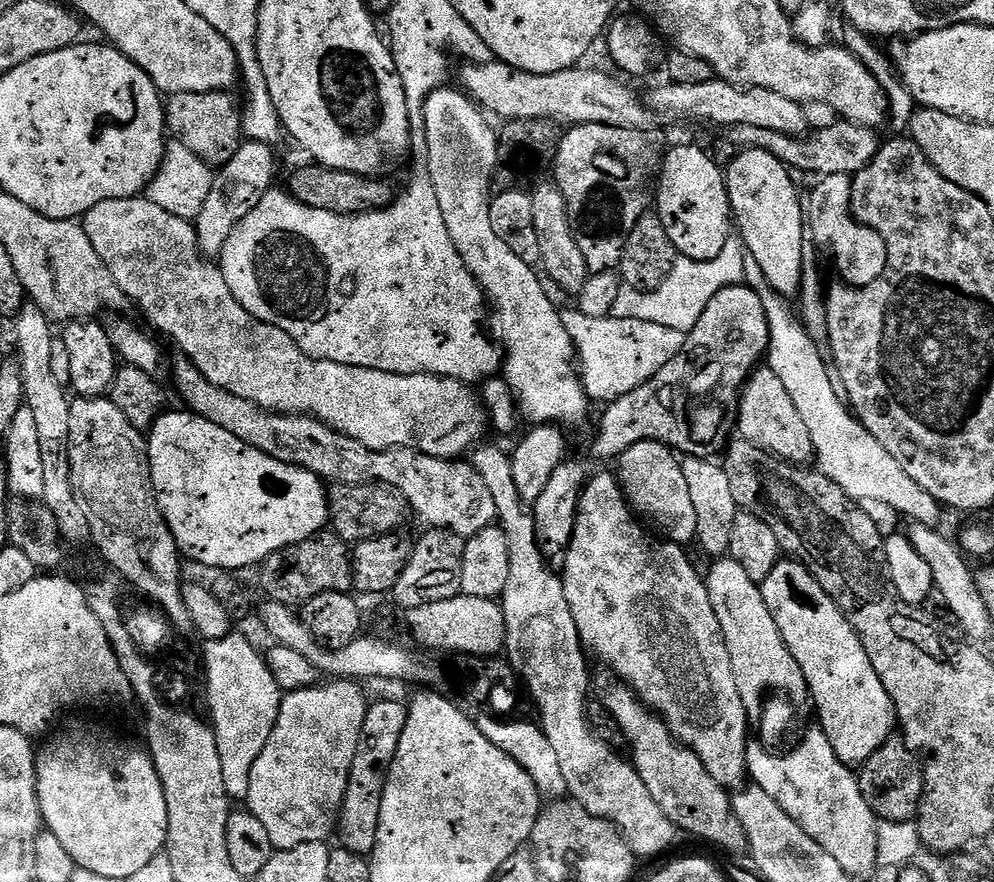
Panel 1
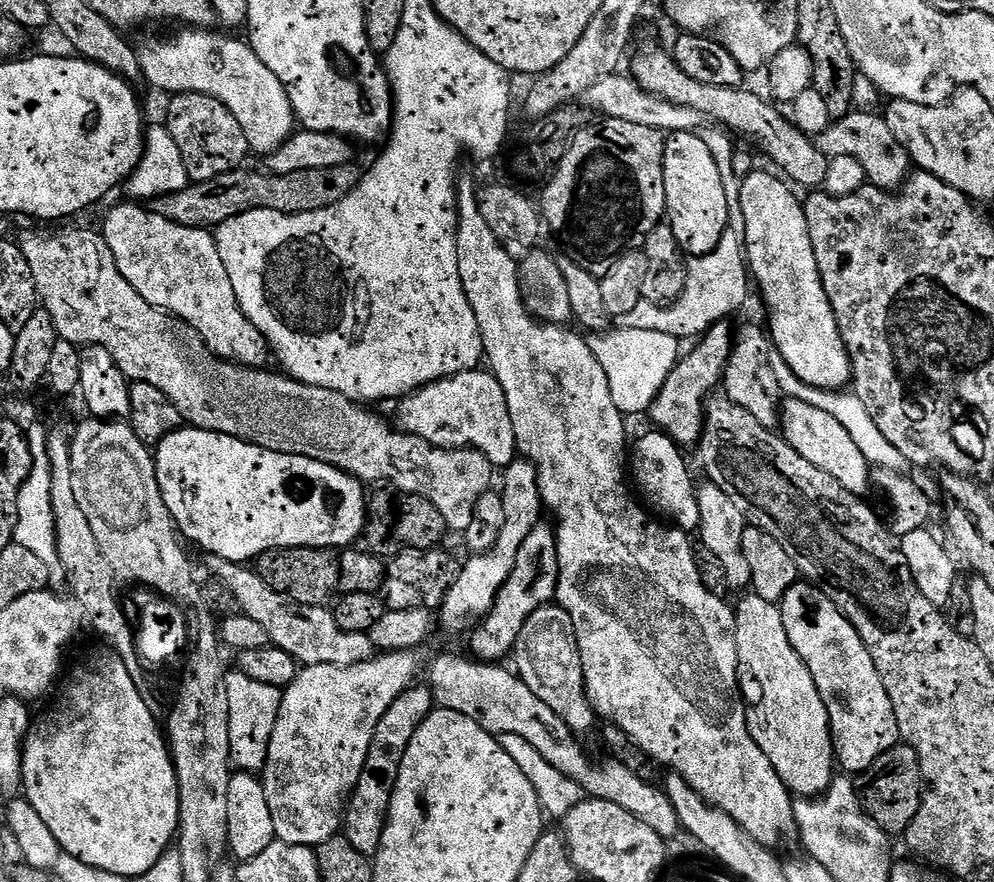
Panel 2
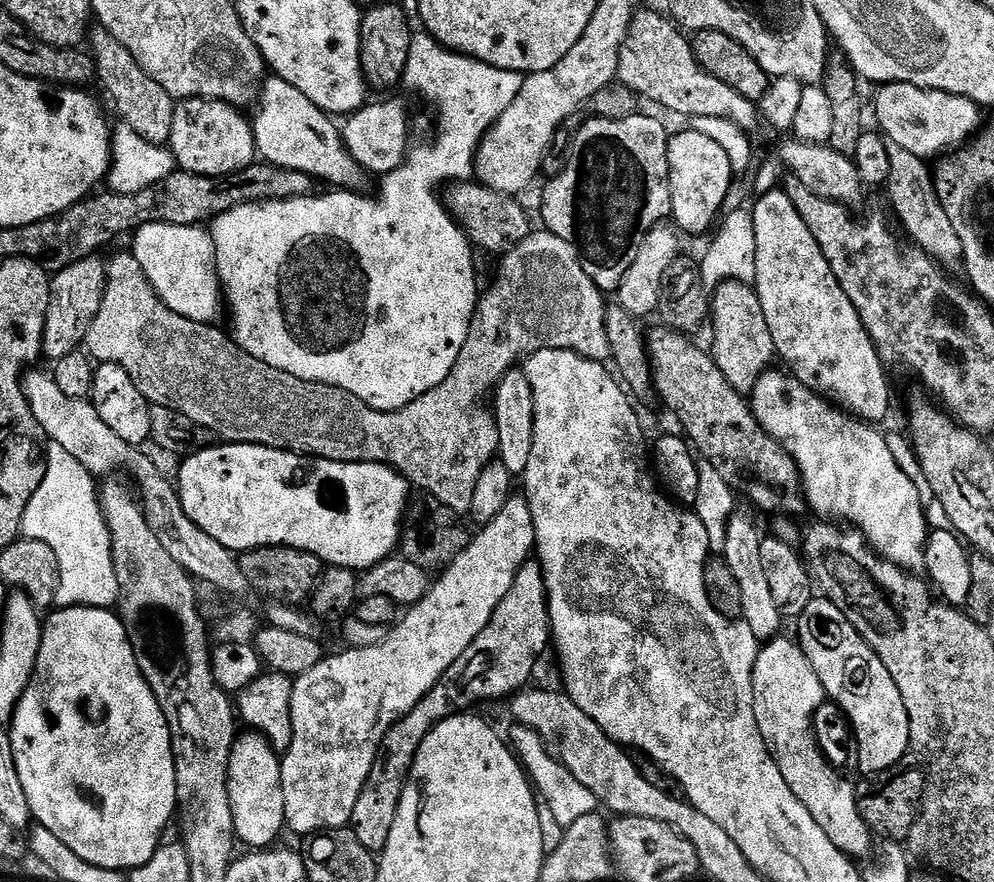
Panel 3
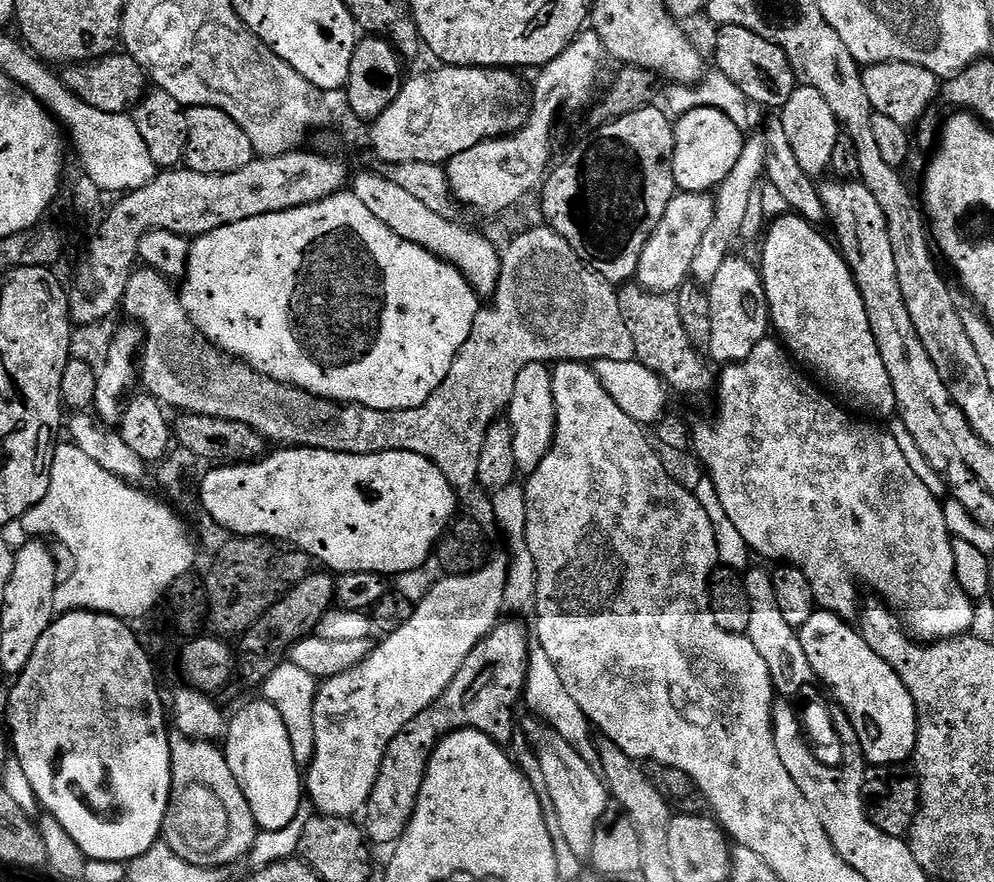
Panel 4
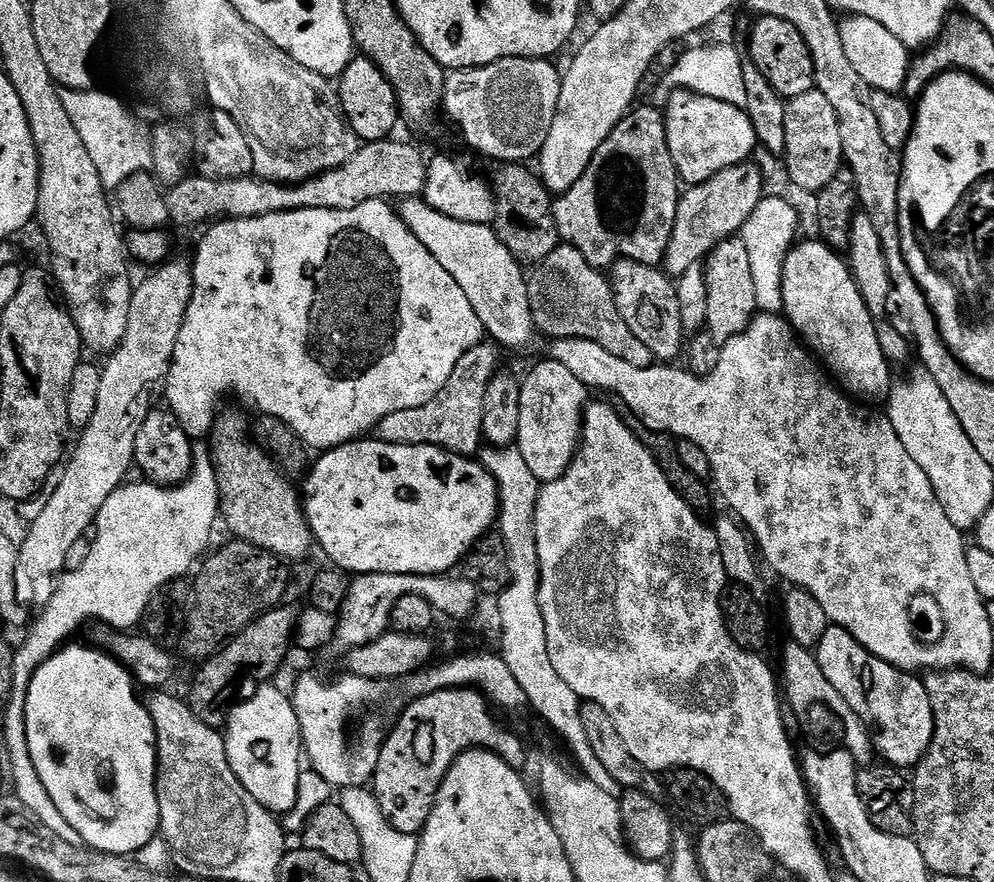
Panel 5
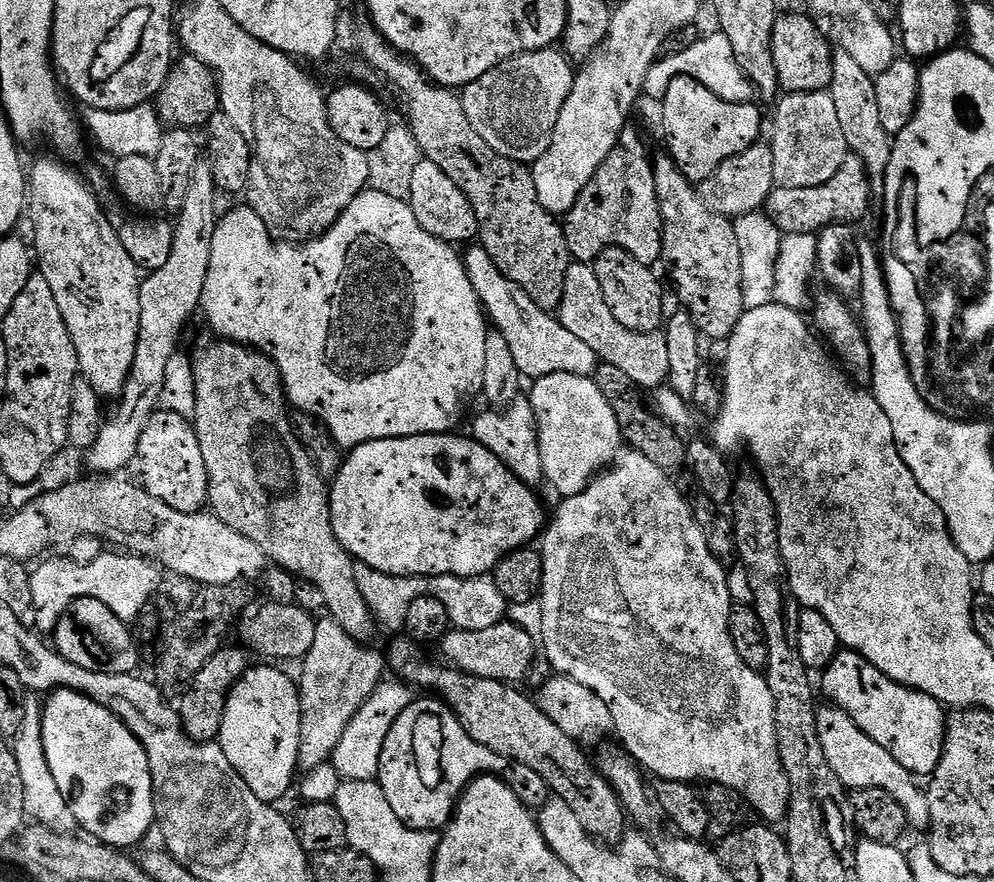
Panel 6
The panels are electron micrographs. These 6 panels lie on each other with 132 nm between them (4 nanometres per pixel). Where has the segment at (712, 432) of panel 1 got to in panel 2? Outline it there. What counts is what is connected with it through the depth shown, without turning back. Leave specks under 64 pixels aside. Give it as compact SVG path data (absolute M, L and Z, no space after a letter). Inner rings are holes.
M727 321L715 323L694 345L699 344L679 359L651 406L650 417L657 423L655 425L681 447L697 445L704 432L708 397L713 393L712 388L721 383L724 368L732 352L734 330L728 325Z

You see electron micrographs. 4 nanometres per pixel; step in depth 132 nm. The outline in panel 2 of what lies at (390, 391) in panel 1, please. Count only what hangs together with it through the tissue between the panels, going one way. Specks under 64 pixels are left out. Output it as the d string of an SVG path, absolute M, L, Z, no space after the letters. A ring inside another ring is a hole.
M127 203L110 209L102 227L104 241L114 250L122 278L150 306L171 312L198 330L214 356L248 368L264 368L270 360L268 339L240 309L234 286L230 286L230 274L222 266L215 235L203 228L178 226L139 203ZM491 371L459 372L453 376L435 380L425 388L420 388L417 392L403 397L395 408L397 420L395 423L411 436L430 442L435 448L474 448L477 452L486 454L486 458L496 470L508 468L518 458L514 425L510 423L510 406L506 406L506 394L498 378L492 375Z

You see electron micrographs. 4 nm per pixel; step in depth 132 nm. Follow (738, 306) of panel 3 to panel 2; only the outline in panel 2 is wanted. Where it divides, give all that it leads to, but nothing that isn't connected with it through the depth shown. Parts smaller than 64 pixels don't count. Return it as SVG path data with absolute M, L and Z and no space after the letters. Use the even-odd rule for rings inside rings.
M744 324L735 333L732 352L724 368L722 392L738 402L742 410L754 414L754 418L758 418L762 426L775 429L782 420L782 393L777 375L774 374L774 345L771 335L761 325L760 328L756 324Z

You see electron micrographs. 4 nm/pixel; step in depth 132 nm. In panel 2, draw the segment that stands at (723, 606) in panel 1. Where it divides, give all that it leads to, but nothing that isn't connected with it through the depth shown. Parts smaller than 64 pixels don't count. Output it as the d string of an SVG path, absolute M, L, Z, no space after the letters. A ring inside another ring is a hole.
M755 593L741 595L740 605L735 605L736 641L738 642L738 678L740 693L748 709L748 729L758 742L758 750L770 758L770 766L782 778L789 792L796 798L815 798L827 790L834 779L838 768L836 745L832 742L832 723L826 710L826 702L822 702L822 694L818 694L818 686L814 686L814 678L810 678L810 670L806 670L806 662L798 658L798 650L790 646L790 638L786 634L786 626L782 626L782 614L779 607Z

